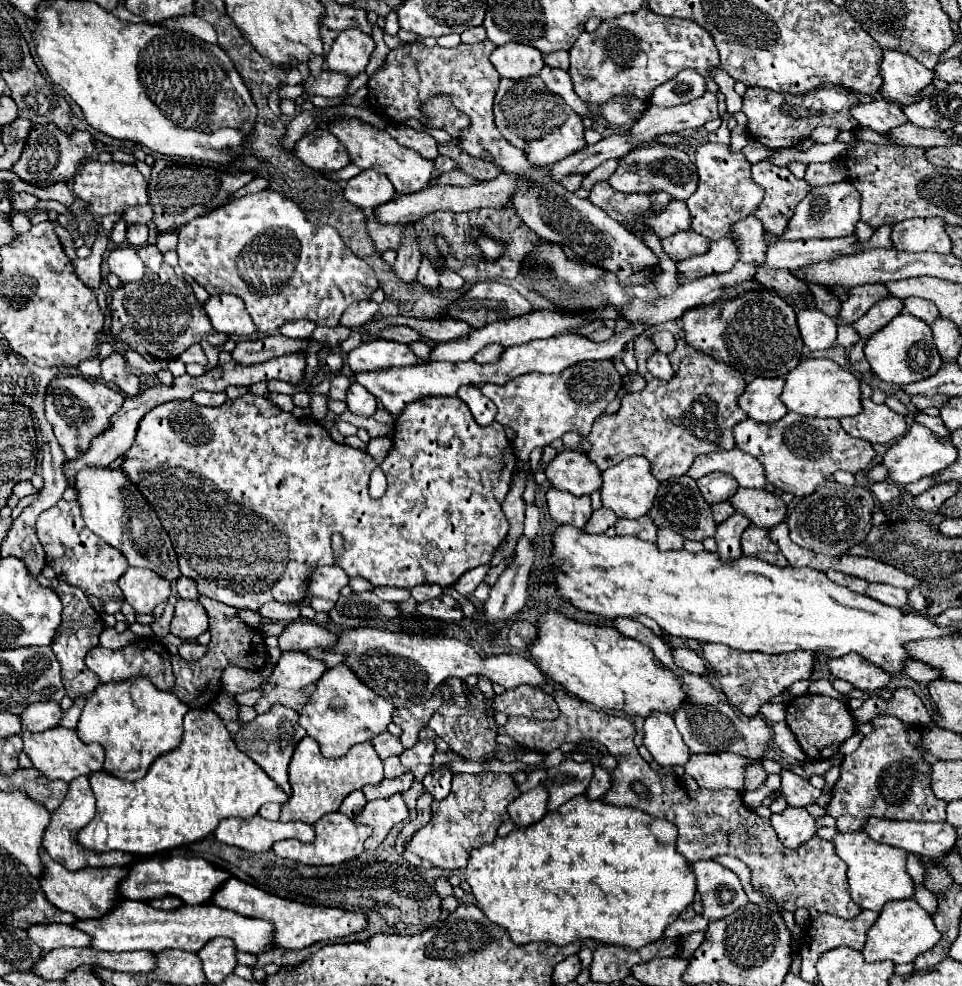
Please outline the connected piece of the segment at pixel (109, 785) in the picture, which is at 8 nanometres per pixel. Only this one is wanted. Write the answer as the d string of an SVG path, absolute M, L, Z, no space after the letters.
M189 710L181 744L159 756L137 782L95 772L91 788L97 798L95 818L77 832L77 842L95 852L121 850L157 854L197 842L215 832L223 818L251 818L265 802L287 802L287 794L247 754L237 750L225 722L213 710Z

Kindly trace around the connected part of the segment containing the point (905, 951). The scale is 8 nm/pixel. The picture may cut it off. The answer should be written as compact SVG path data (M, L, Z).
M915 898L909 900L893 900L887 902L877 918L877 922L867 932L867 942L863 948L863 956L867 962L891 960L895 964L913 962L919 954L931 950L939 940L939 930L933 924L933 918L917 904Z

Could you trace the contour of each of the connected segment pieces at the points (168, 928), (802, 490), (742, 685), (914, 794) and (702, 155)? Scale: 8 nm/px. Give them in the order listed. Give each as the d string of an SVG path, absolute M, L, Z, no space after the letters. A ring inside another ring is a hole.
M119 900L119 904L115 904L113 912L109 912L107 916L101 916L99 920L77 920L73 926L91 936L91 946L95 950L107 950L107 952L125 952L125 950L159 952L165 948L197 952L203 948L207 940L217 936L231 938L235 948L241 952L259 954L273 948L273 938L271 938L273 926L269 922L257 918L245 918L241 914L235 914L233 910L225 910L213 904L199 904L199 906L183 904L183 908L167 912L167 910L155 910L147 902Z
M787 412L779 422L773 424L759 424L747 418L733 426L733 434L735 446L755 456L763 464L767 482L797 498L815 492L815 488L825 482L827 474L837 470L857 474L865 470L875 456L875 450L867 440L847 434L835 418L807 418L795 412Z
M703 644L703 658L711 664L729 704L739 708L745 716L757 716L761 706L779 696L781 690L789 688L797 680L809 678L813 666L813 652L795 650L783 656L767 656L765 652L739 652L725 644Z
M877 716L871 720L875 730L873 734L865 736L861 740L861 746L849 754L843 756L841 764L841 778L831 790L831 800L827 804L827 814L837 820L837 828L841 832L857 832L861 830L867 816L877 818L889 818L889 820L917 820L917 822L945 822L945 802L935 798L935 794L929 788L929 764L923 762L923 752L913 746L913 742L919 742L921 732L917 726L903 724L897 718L889 716Z
M705 142L695 152L699 186L687 200L691 212L691 228L709 240L719 240L729 234L729 226L735 220L749 216L763 200L763 188L751 180L751 164L741 152L729 152L725 144Z

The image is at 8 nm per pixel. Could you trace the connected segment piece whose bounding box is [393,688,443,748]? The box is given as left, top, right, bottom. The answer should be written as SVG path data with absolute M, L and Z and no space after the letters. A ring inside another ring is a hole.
M437 688L429 702L419 704L419 706L411 706L411 708L399 708L393 712L393 722L397 726L401 726L401 730L403 730L403 734L401 734L403 748L415 746L419 730L423 726L427 726L429 718L441 708L441 704L443 704L443 692L441 692L441 688Z

